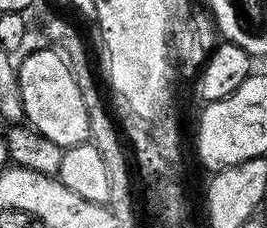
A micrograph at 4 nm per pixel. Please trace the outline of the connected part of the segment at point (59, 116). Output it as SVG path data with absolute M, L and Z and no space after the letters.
M52 47L47 48L36 49L24 62L19 62L16 83L20 90L20 106L24 108L24 117L31 128L66 150L89 140L90 119L71 64L63 53Z

